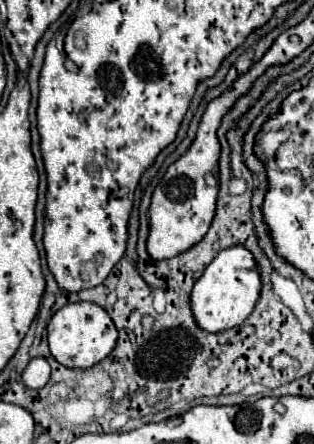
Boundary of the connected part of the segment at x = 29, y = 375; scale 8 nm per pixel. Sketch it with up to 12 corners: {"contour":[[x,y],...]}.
{"contour":[[33,357],[21,377],[29,389],[49,381],[51,367],[45,357]]}

